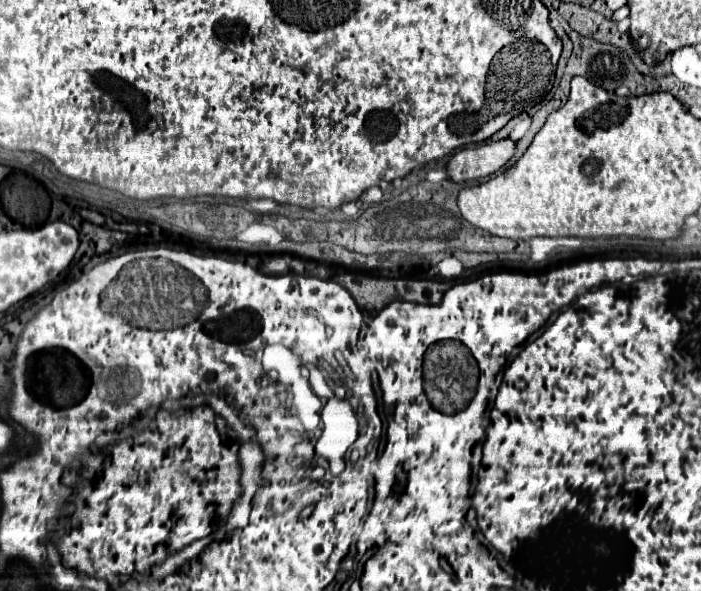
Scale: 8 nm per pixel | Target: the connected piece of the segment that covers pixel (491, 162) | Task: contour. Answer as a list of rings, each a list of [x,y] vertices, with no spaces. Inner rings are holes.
[[[504,138],[498,142],[484,142],[478,146],[464,148],[450,158],[448,176],[454,182],[490,176],[498,172],[500,168],[504,168],[504,164],[514,156],[516,144],[518,142]]]

